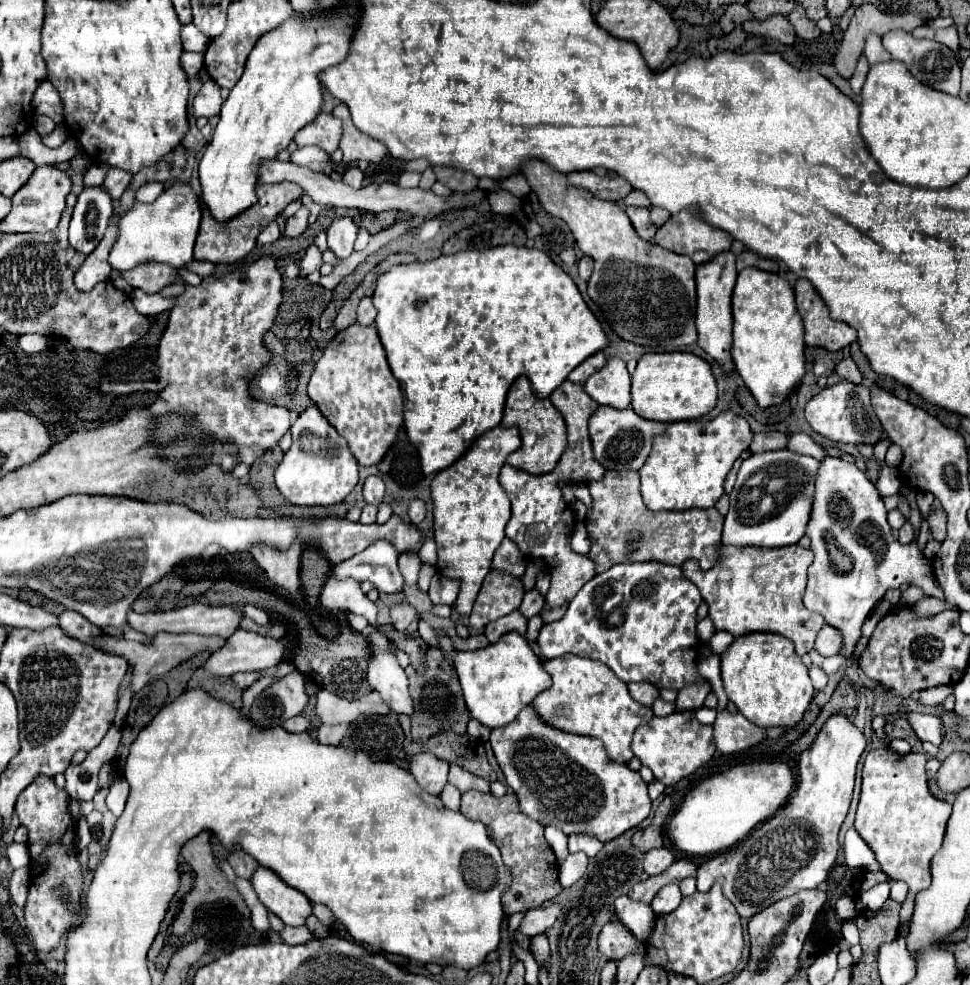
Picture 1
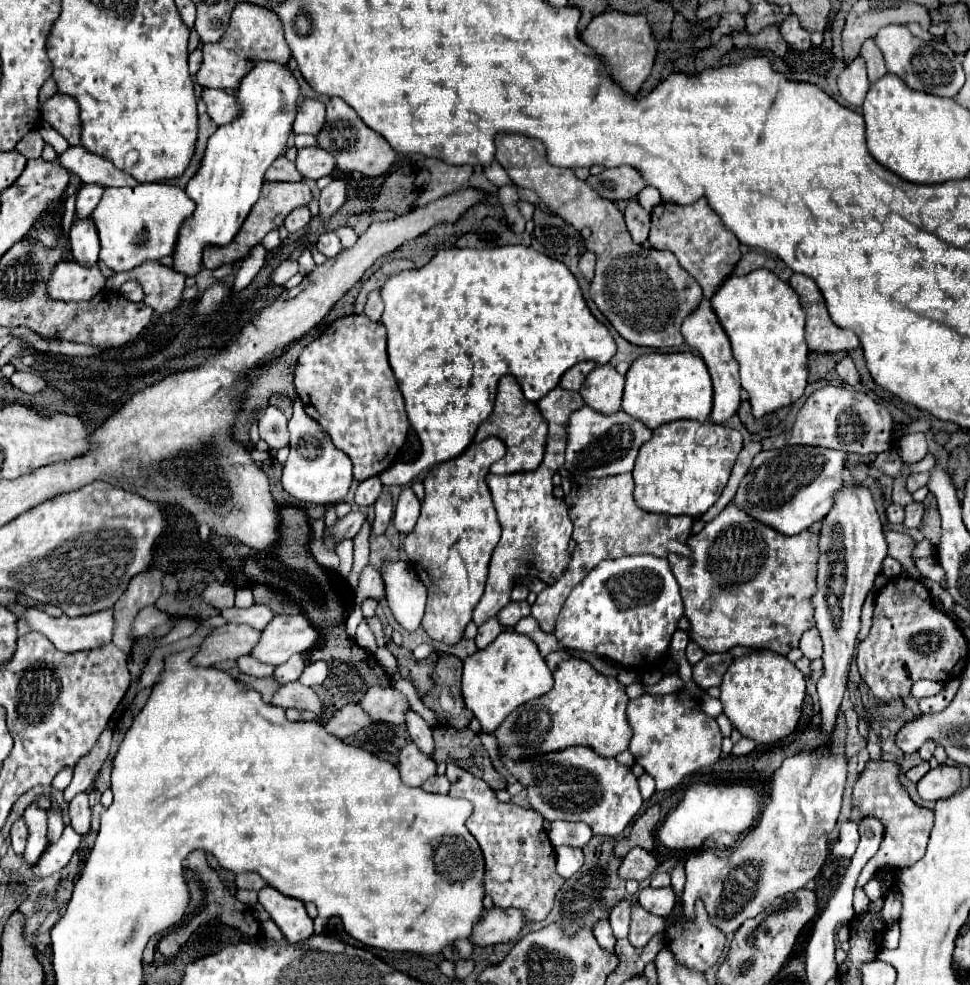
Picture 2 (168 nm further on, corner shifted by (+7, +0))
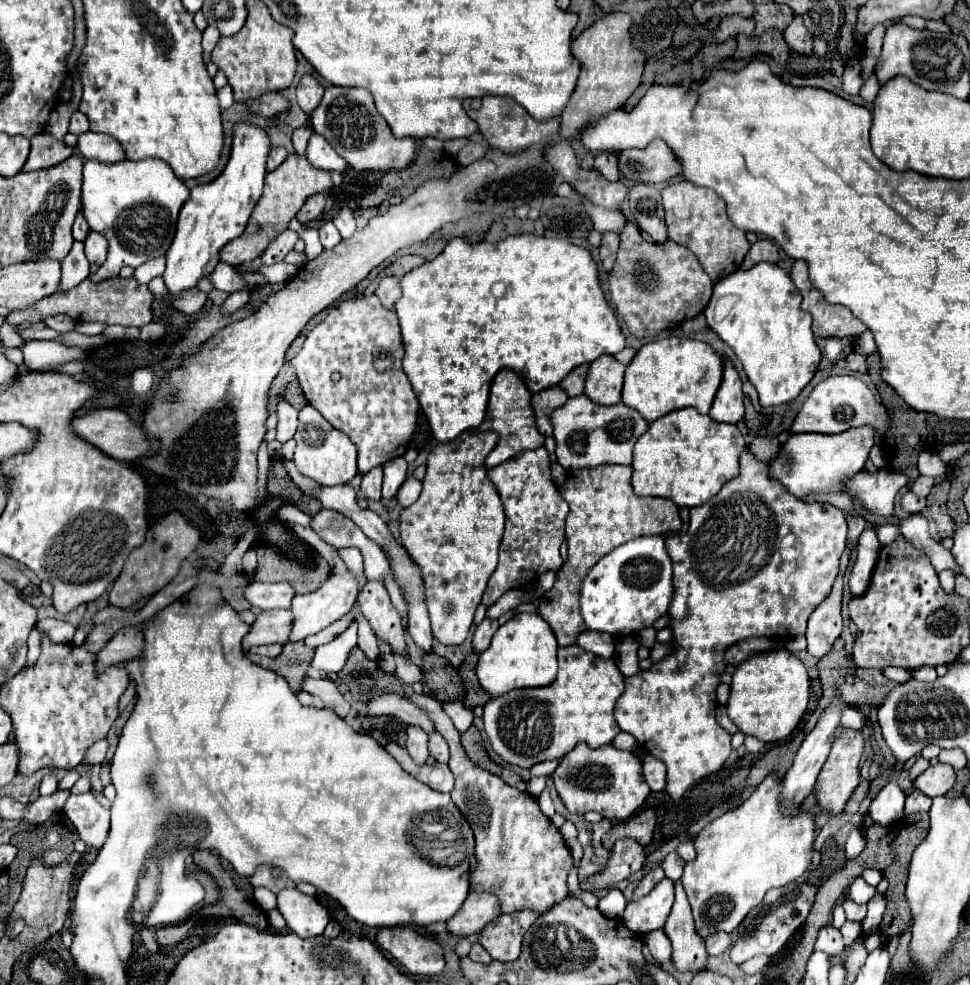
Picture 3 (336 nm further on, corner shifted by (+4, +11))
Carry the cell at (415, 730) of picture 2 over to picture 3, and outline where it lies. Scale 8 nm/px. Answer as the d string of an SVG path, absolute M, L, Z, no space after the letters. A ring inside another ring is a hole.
M436 730L432 734L428 734L428 748L430 748L430 756L434 756L438 762L442 762L442 764L448 762L448 746L446 746L446 740Z

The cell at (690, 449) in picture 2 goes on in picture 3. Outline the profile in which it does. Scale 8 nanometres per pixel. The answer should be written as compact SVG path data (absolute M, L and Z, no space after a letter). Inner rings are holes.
M694 408L674 410L652 422L634 446L634 494L670 498L680 508L696 508L738 474L742 448L746 448L746 440L736 424L714 422Z

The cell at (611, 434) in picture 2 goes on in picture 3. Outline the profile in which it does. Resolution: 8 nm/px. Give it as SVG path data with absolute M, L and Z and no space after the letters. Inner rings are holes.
M586 394L568 398L564 406L552 412L556 438L556 458L564 468L592 468L600 464L632 464L636 440L646 432L648 422L630 406L594 404Z

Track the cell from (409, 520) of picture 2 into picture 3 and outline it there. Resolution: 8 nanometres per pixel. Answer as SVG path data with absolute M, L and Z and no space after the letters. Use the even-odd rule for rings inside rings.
M410 476L410 478L404 480L404 484L400 486L400 490L396 492L396 500L400 502L402 508L408 508L408 506L412 506L418 500L420 492L422 492L422 482Z

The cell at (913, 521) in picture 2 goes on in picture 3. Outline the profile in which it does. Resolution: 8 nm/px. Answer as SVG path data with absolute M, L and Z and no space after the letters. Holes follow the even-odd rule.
M918 476L918 478L914 480L914 484L912 484L912 488L910 488L910 490L912 490L918 498L926 498L932 486L934 486L934 478L928 478L928 476Z

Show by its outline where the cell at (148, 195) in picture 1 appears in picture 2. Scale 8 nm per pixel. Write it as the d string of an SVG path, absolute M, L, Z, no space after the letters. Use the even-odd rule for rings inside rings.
M83 145L69 147L63 155L59 155L59 161L69 171L77 173L83 183L97 183L103 187L131 187L137 183L131 175L117 169L109 159L83 149Z

